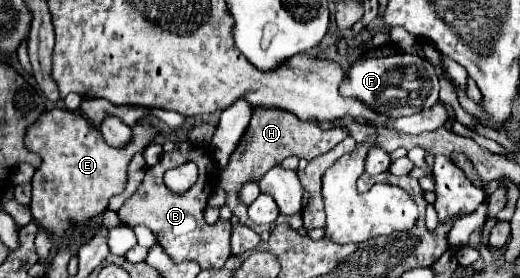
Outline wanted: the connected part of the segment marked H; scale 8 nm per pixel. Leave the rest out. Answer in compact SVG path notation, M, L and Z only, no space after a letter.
M256 106L252 112L252 120L250 126L246 130L246 134L240 138L236 150L232 152L228 164L224 166L222 174L220 174L220 188L226 192L226 206L232 210L232 214L246 226L258 230L260 226L256 226L250 218L248 218L248 206L240 202L240 190L244 184L248 182L260 182L260 178L278 162L282 162L288 156L302 156L304 160L312 160L320 154L330 152L330 148L334 148L340 142L340 126L332 128L332 130L322 130L318 126L318 122L314 120L300 120L298 116L294 116L288 110L280 110L280 108L268 108L268 106Z

